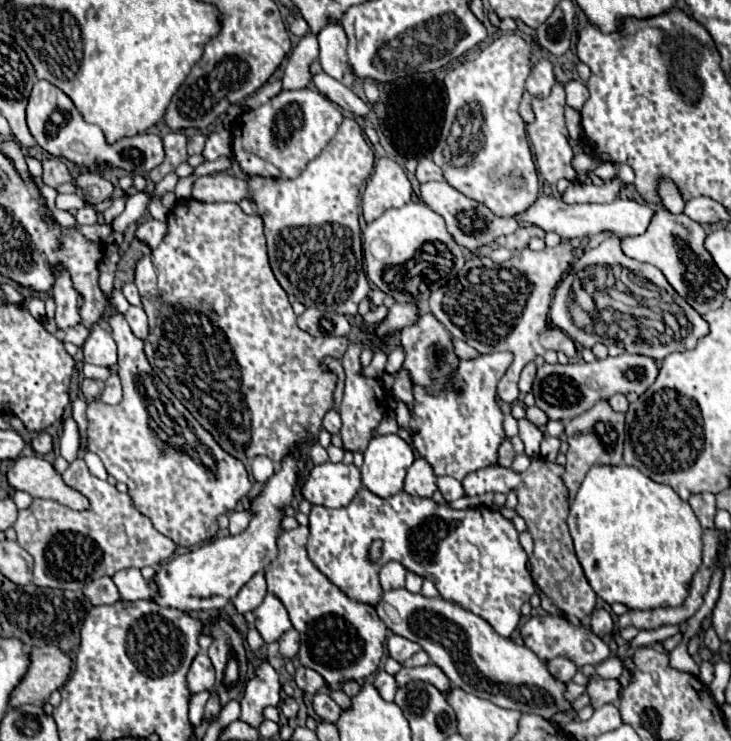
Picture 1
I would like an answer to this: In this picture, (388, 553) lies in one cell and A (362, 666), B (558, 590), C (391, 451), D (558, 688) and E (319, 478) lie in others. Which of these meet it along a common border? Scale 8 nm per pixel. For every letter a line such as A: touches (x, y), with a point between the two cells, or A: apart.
A: touches (329, 579)
B: touches (532, 579)
C: touches (379, 495)
D: touches (475, 615)
E: touches (338, 507)

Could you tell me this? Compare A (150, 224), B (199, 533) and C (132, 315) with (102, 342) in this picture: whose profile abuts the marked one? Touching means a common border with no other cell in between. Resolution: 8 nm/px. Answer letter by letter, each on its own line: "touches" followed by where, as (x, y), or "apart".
A: apart
B: touches (116, 348)
C: apart

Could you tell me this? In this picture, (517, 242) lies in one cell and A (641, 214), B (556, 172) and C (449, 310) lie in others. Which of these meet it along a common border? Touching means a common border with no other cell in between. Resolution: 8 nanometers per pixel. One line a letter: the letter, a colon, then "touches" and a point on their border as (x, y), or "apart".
A: touches (535, 225)
B: apart
C: touches (520, 250)

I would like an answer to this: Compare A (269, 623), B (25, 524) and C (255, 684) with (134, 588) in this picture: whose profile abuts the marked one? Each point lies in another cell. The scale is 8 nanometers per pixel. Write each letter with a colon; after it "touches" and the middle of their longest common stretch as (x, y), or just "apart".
A: apart
B: touches (125, 568)
C: apart

